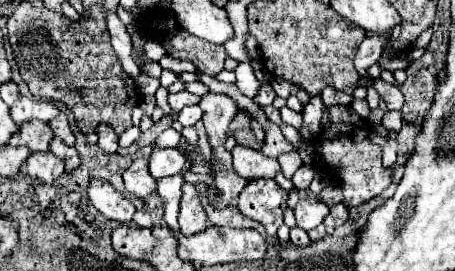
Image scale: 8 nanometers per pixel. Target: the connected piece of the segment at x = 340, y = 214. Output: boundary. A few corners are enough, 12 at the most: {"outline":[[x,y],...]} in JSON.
{"outline":[[344,204],[330,208],[326,216],[328,232],[348,220],[348,208]]}

